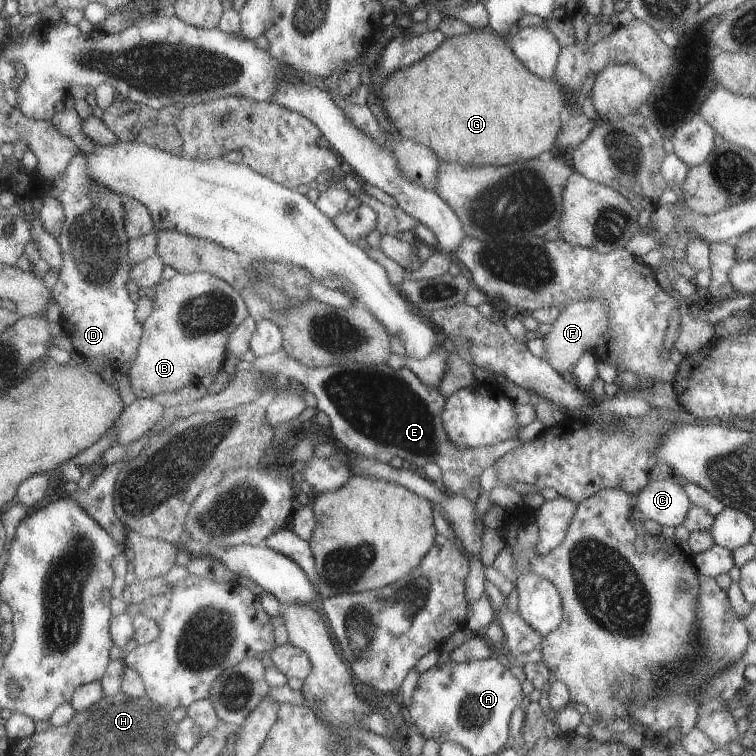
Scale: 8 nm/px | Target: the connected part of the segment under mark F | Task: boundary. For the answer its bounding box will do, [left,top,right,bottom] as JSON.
[543,300,606,375]

